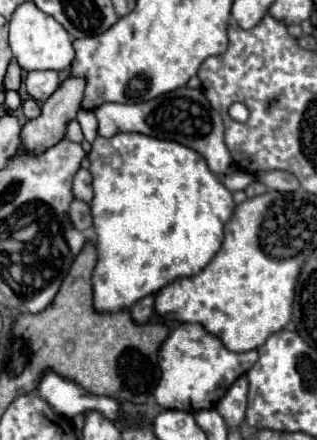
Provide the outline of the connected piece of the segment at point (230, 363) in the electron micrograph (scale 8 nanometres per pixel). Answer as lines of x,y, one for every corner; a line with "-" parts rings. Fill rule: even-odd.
182,323
168,335
158,353
162,379
154,391
156,403
162,409
180,409
180,411
210,409
226,393
226,389
240,375
244,375
256,361
258,351
232,353
214,335
206,333
202,325

